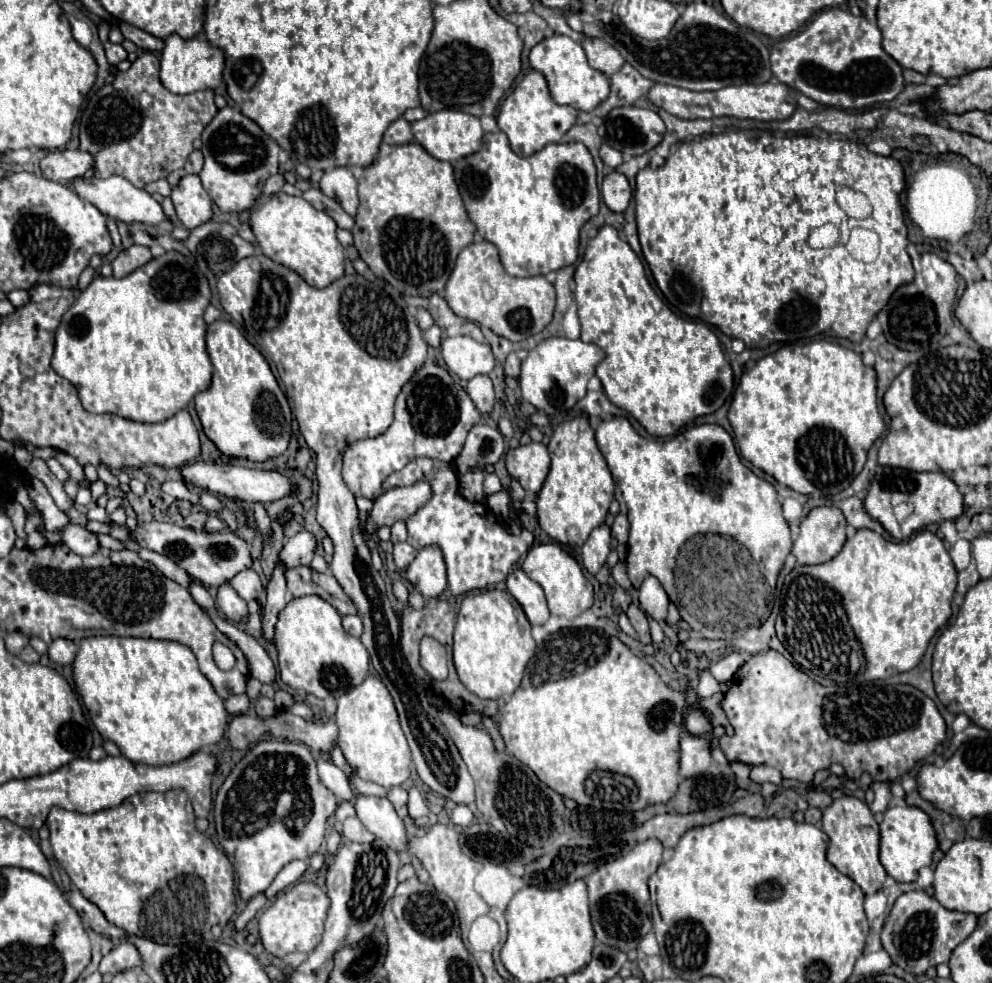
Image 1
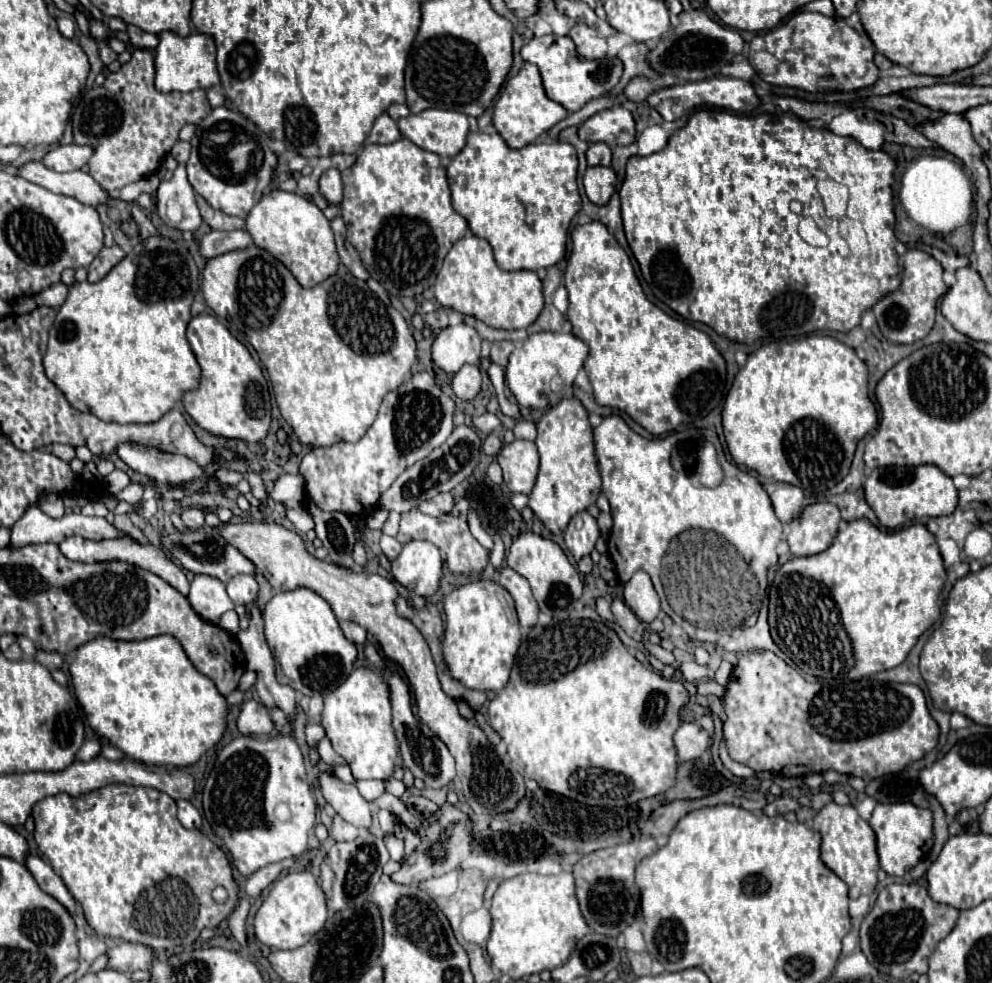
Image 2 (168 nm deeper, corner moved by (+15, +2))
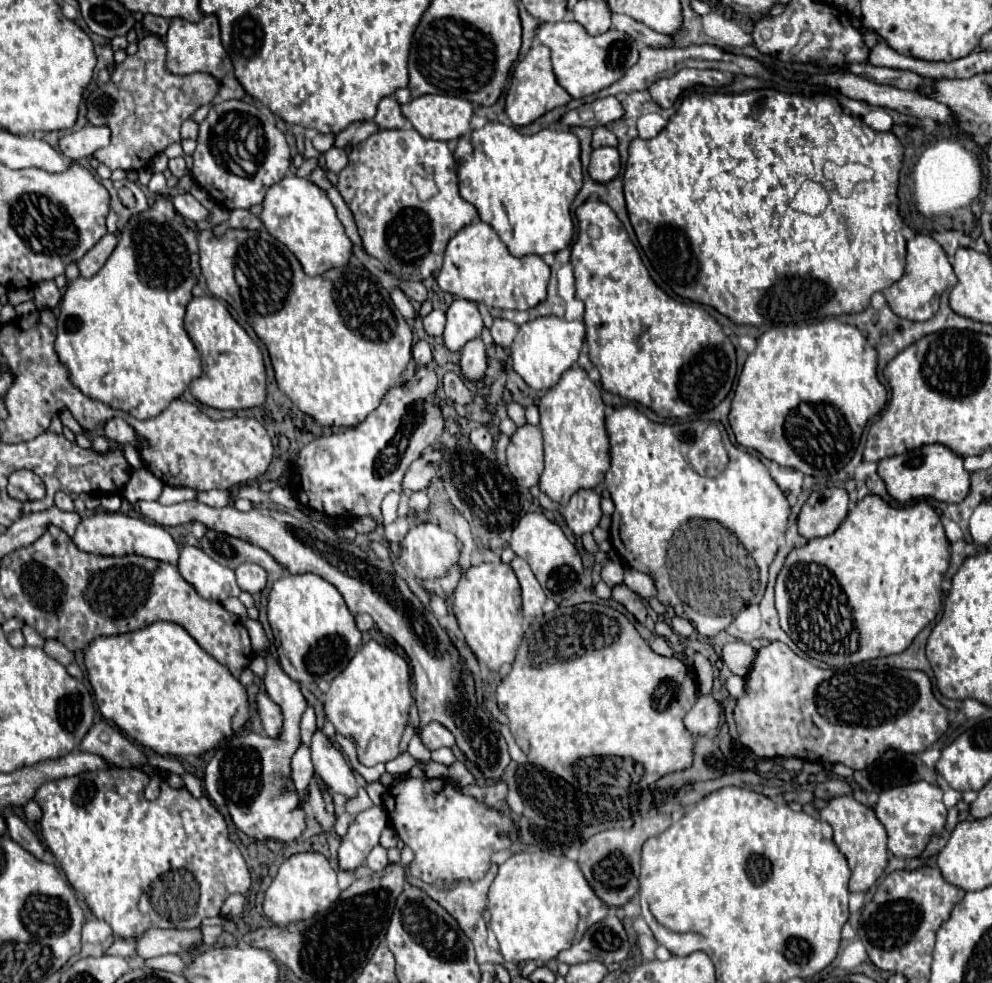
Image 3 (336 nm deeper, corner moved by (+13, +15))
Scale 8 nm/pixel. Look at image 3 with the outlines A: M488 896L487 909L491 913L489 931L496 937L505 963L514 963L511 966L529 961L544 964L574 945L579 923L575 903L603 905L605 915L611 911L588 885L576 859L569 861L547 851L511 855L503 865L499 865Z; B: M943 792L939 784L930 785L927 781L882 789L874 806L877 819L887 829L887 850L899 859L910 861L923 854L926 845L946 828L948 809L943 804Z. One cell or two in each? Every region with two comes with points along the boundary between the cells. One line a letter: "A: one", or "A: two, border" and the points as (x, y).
A: one
B: one

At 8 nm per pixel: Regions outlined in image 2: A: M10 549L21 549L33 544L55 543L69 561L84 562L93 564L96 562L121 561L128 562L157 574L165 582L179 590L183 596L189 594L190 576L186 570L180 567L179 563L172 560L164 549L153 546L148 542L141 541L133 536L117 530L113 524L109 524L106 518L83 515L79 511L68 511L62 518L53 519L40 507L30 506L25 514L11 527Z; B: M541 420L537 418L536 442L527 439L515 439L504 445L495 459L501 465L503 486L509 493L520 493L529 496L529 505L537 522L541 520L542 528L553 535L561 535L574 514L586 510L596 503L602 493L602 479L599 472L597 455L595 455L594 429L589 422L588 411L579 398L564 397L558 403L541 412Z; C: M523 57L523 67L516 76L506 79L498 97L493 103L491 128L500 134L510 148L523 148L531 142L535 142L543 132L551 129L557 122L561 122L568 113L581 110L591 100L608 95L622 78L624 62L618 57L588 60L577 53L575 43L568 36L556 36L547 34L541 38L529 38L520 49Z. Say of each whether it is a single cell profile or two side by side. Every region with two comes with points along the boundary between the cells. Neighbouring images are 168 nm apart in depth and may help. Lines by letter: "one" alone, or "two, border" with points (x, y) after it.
A: two, border (122, 535), (98, 540), (80, 535), (70, 535), (57, 544)
B: two, border (536, 442), (539, 466), (534, 485), (528, 495)
C: two, border (524, 62), (533, 63), (538, 68), (546, 95), (557, 101), (568, 112)

